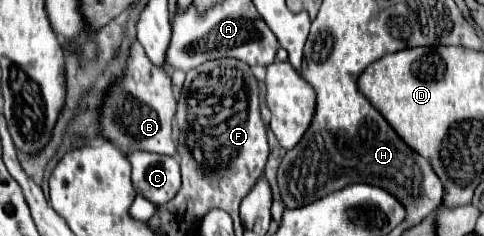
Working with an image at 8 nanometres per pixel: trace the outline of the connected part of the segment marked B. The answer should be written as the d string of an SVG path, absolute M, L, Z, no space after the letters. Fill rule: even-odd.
M137 42L131 48L131 60L125 78L111 88L109 98L101 108L103 136L107 136L113 144L117 144L117 148L121 148L121 152L125 154L133 150L145 150L175 156L177 144L171 138L175 112L177 112L177 98L173 96L169 74L161 72L159 68L153 68L141 44Z

